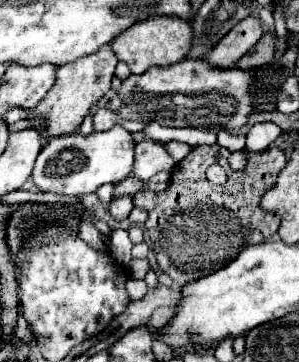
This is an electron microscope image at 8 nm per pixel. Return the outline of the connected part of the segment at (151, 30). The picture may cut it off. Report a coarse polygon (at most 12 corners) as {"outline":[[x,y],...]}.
{"outline":[[175,16],[133,24],[113,52],[133,74],[187,58],[193,28]]}

